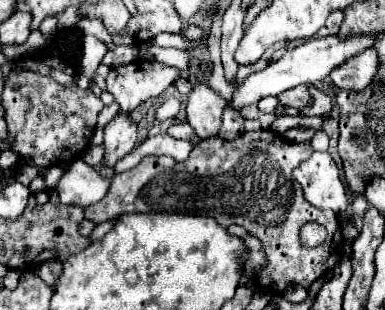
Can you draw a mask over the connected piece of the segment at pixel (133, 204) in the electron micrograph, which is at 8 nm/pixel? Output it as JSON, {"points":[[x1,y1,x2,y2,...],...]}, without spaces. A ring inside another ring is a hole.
{"points":[[261,129,255,133,243,133,241,137,237,137,233,141,225,141,219,137,205,139,191,151,187,161,177,163,173,169,165,169,165,167,157,165,157,159,149,155,133,169,115,175,105,199,99,201,97,205,91,205,89,209,85,209,85,219,93,221,93,223,103,223,117,215,133,213,133,211,137,211,137,213,149,213,149,211,195,213,195,215,209,215,209,217,213,215,215,221,225,229,231,223,237,223,237,225,245,227,251,235,259,237,259,241,263,243,263,249,267,253,267,267,259,273,259,279,257,279,257,283,261,287,267,287,277,293,281,293,289,283,299,283,303,287,309,287,317,277,323,277,325,273,329,273,341,257,341,249,339,249,341,239,337,237,337,233,339,233,337,215,333,211,323,211,323,209,309,205,301,193,301,185,297,185,297,181,293,179,293,169,301,161,305,161,311,153,313,153,313,149,309,147,309,143,289,143,281,135,277,135,269,129],[305,221,317,221,327,229,329,235,327,235,325,243,321,243,319,247,313,247,313,249,305,249,301,245,299,229,301,229,301,225,305,225]]}

